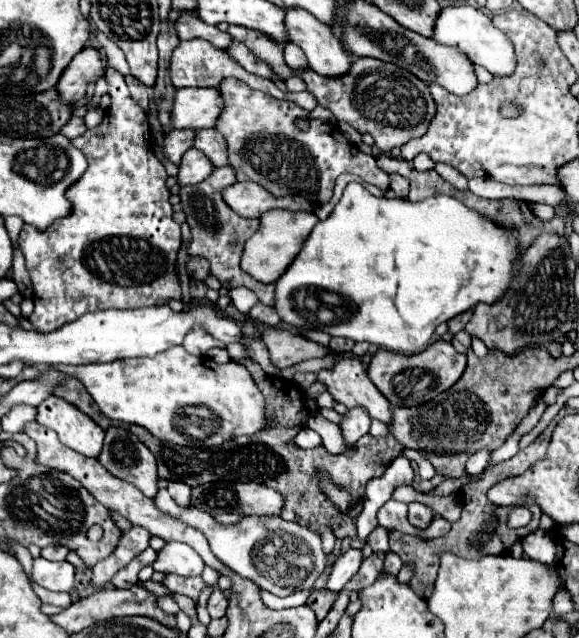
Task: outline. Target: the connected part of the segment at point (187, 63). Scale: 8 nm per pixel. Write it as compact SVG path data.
M189 40L189 42L181 42L179 48L175 48L173 52L173 58L171 58L171 80L175 86L179 88L185 88L185 86L219 86L223 78L239 78L243 80L245 84L249 84L251 88L255 90L261 90L261 92L267 92L279 100L287 98L285 92L281 92L275 82L269 82L267 78L261 78L261 76L255 76L255 74L249 74L247 70L241 68L241 64L235 64L235 60L225 52L225 50L219 50L215 48L213 44L209 44L207 40Z

